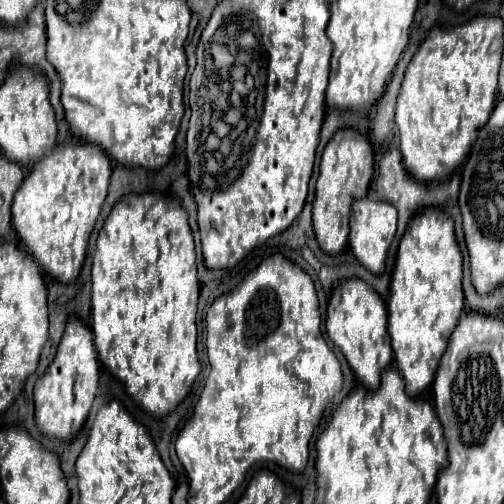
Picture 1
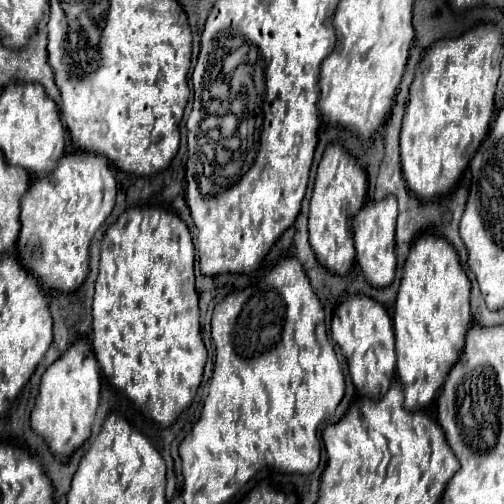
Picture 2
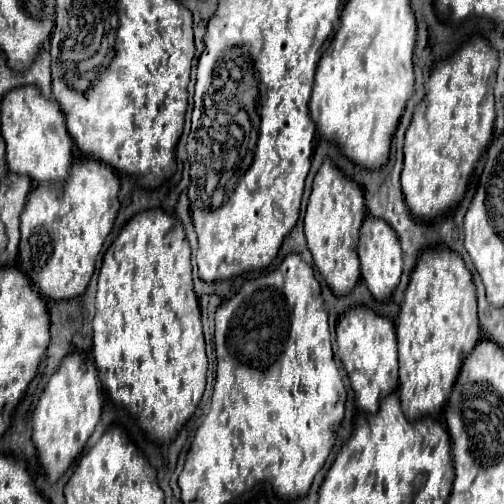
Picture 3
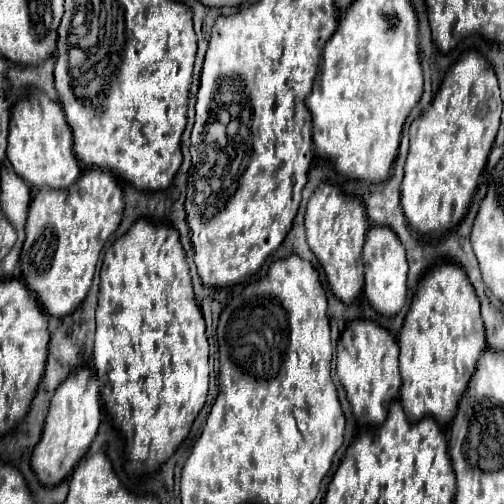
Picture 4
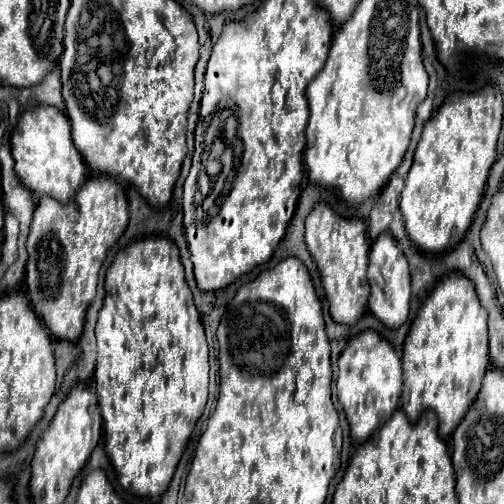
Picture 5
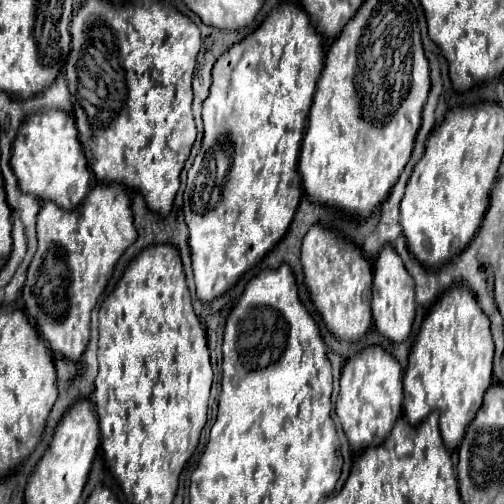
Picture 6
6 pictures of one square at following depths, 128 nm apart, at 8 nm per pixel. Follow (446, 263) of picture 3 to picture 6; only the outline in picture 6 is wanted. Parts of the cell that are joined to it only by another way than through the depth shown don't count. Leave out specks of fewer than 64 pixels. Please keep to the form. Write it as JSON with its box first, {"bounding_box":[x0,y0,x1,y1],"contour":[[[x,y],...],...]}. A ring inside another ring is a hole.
{"bounding_box":[404,286,494,450],"contour":[[[454,286],[432,306],[408,356],[404,376],[406,420],[416,426],[430,412],[440,410],[442,438],[448,450],[456,450],[468,424],[482,406],[484,392],[492,384],[492,358],[494,342],[488,316],[482,312],[476,296],[466,286]]]}

